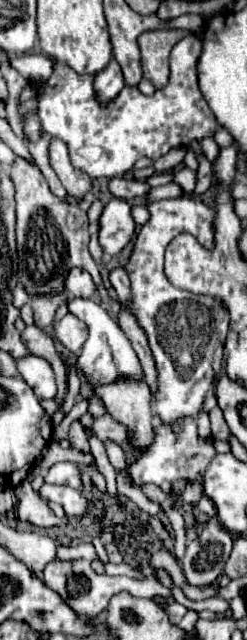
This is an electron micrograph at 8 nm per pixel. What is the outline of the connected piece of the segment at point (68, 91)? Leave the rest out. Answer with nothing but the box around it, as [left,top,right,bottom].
[38,35,220,179]

